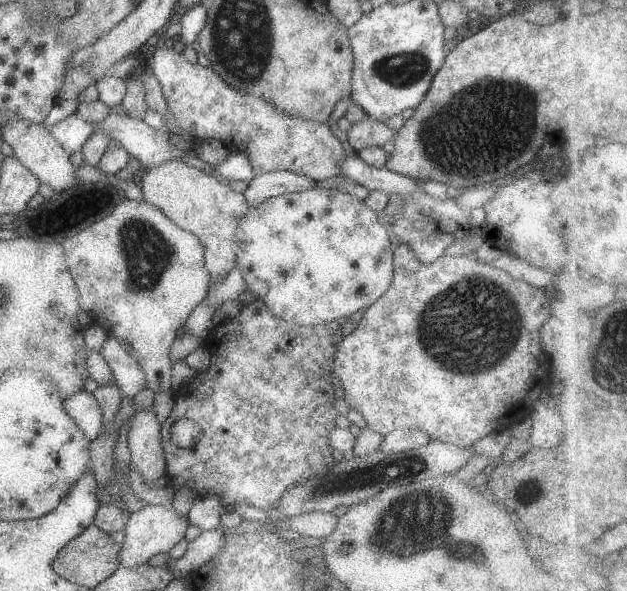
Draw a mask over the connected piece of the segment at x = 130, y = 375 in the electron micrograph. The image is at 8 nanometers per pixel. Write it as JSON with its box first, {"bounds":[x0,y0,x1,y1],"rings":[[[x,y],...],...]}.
{"bounds":[103,336,144,399],"rings":[[[112,336],[103,343],[103,359],[111,371],[115,387],[122,398],[132,399],[137,391],[144,389],[143,371],[137,361],[125,351]]]}

